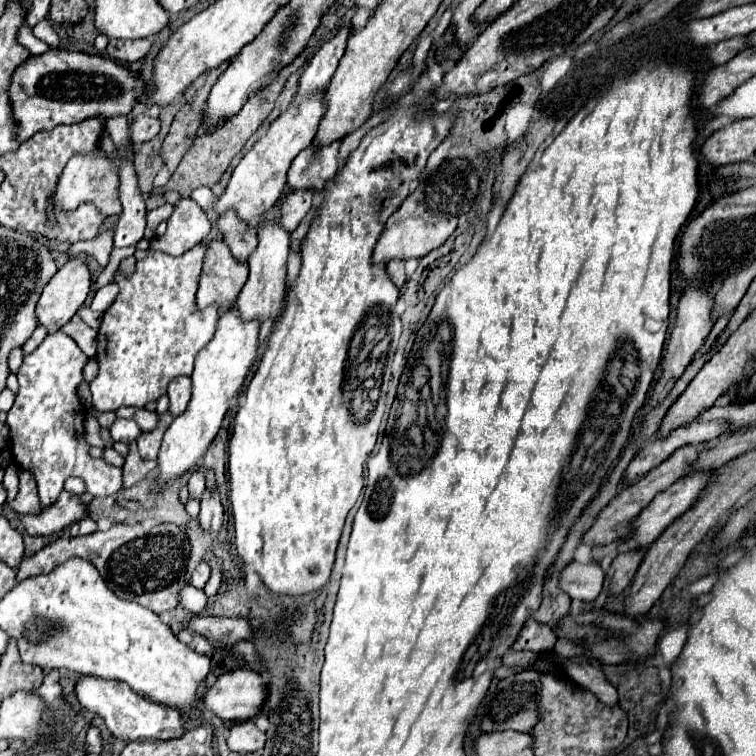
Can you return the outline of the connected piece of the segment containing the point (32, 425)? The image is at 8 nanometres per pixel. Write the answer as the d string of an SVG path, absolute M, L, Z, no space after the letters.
M63 331L51 333L45 341L29 355L25 355L23 365L17 371L19 391L15 395L15 403L7 413L7 425L11 429L11 453L13 461L35 475L39 485L39 501L41 507L49 507L57 501L59 493L63 491L63 483L69 477L81 477L87 485L87 491L95 497L107 497L121 489L121 469L107 465L103 459L89 457L89 445L83 437L83 421L85 421L85 407L77 397L77 385L83 381L83 367L87 363L87 355L77 347L77 343L65 335Z

